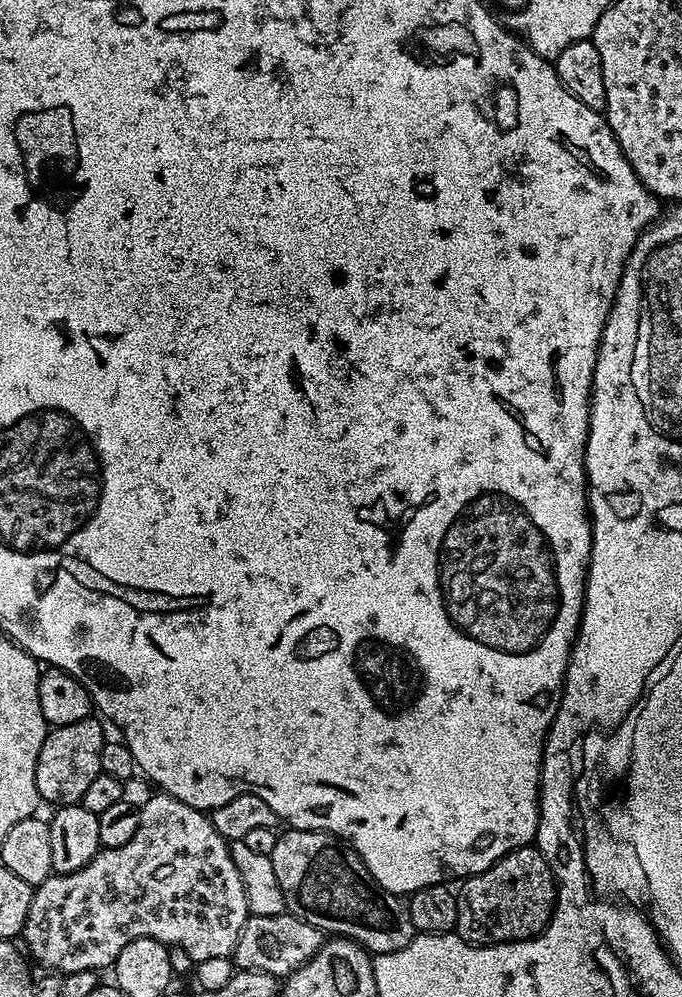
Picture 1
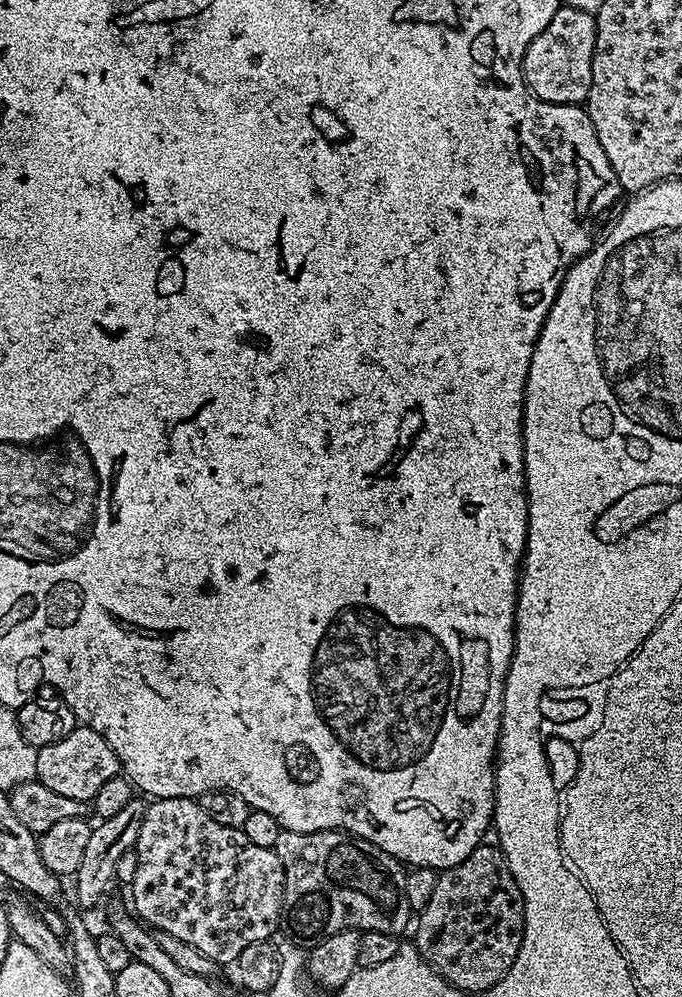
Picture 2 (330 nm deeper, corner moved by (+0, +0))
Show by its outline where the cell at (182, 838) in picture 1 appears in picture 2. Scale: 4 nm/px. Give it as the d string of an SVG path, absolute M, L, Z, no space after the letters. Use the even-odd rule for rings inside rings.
M153 799L145 807L140 839L134 850L138 854L138 874L134 874L130 892L135 915L149 929L174 934L174 938L198 946L216 965L235 965L242 950L268 942L280 928L284 871L278 854L266 846L254 846L243 828L214 822L195 799Z

